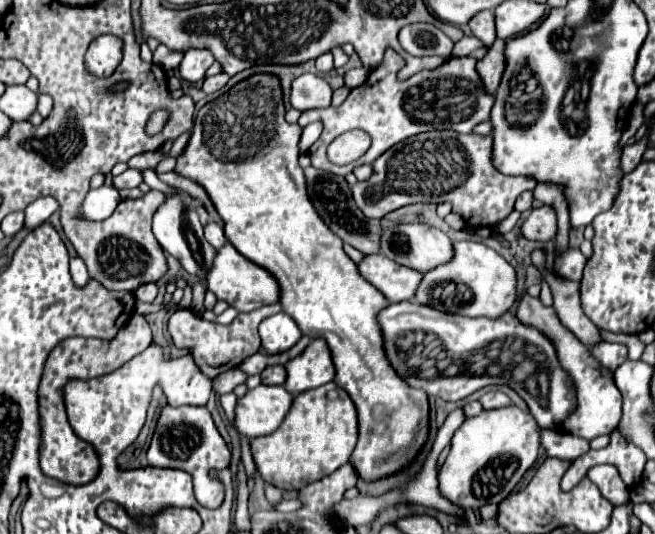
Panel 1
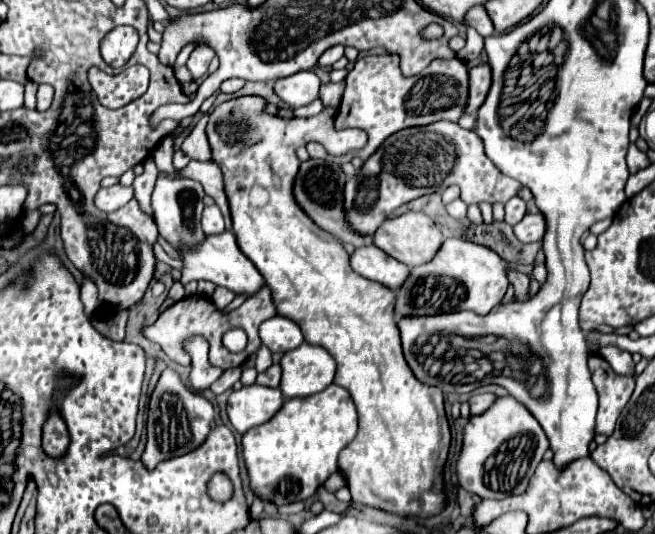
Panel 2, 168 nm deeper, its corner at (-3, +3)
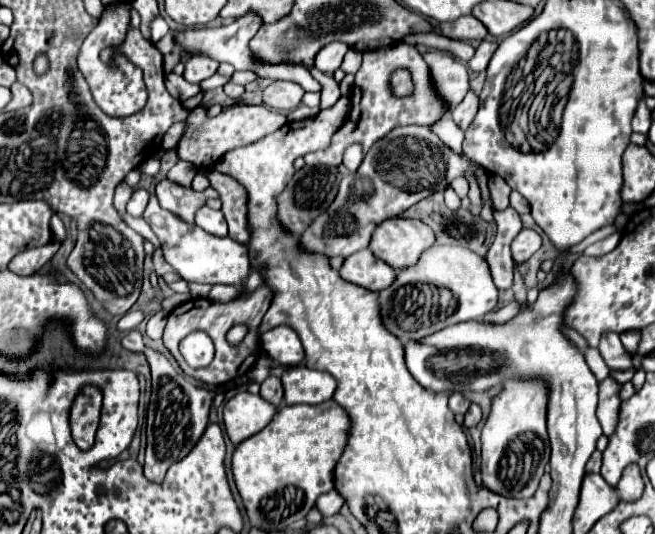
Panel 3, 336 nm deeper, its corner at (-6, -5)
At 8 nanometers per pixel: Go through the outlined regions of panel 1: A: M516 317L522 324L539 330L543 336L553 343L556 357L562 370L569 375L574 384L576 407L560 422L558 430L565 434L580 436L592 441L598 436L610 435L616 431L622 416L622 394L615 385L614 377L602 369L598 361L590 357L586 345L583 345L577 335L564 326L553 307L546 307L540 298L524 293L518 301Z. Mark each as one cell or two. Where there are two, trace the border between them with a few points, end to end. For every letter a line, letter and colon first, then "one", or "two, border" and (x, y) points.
A: one

